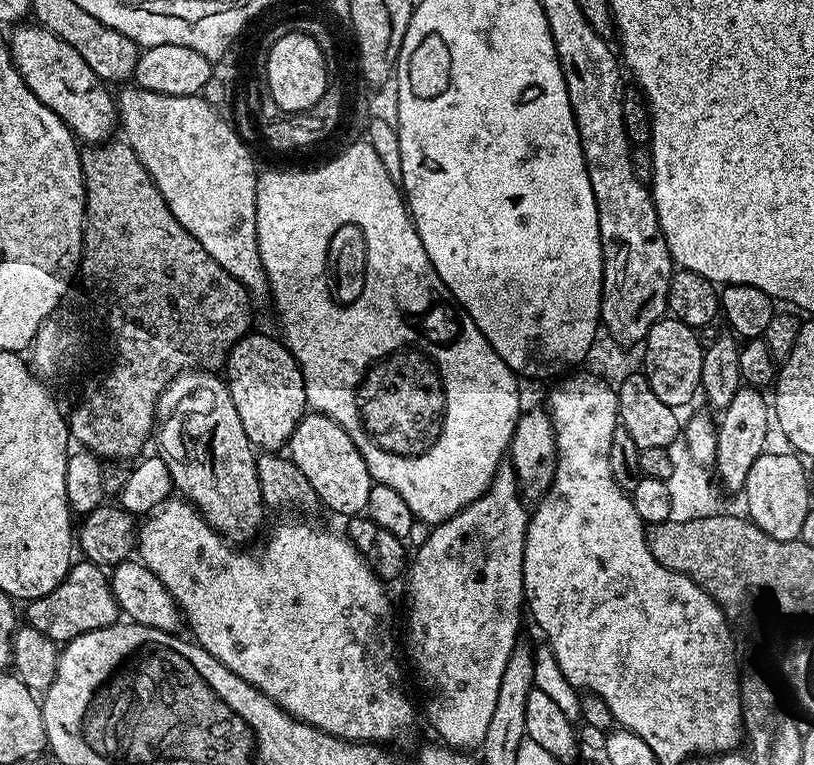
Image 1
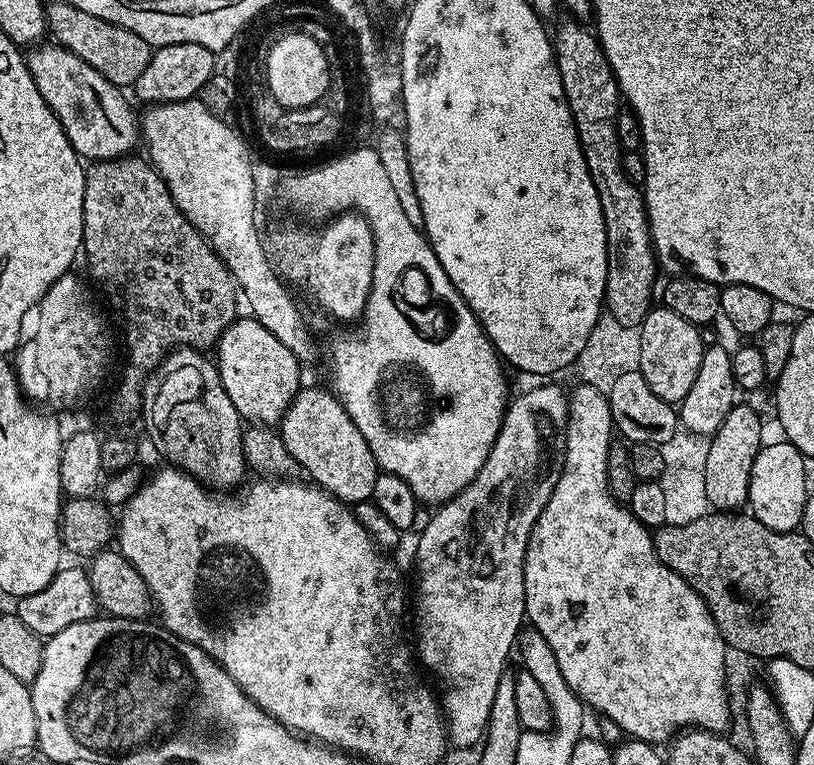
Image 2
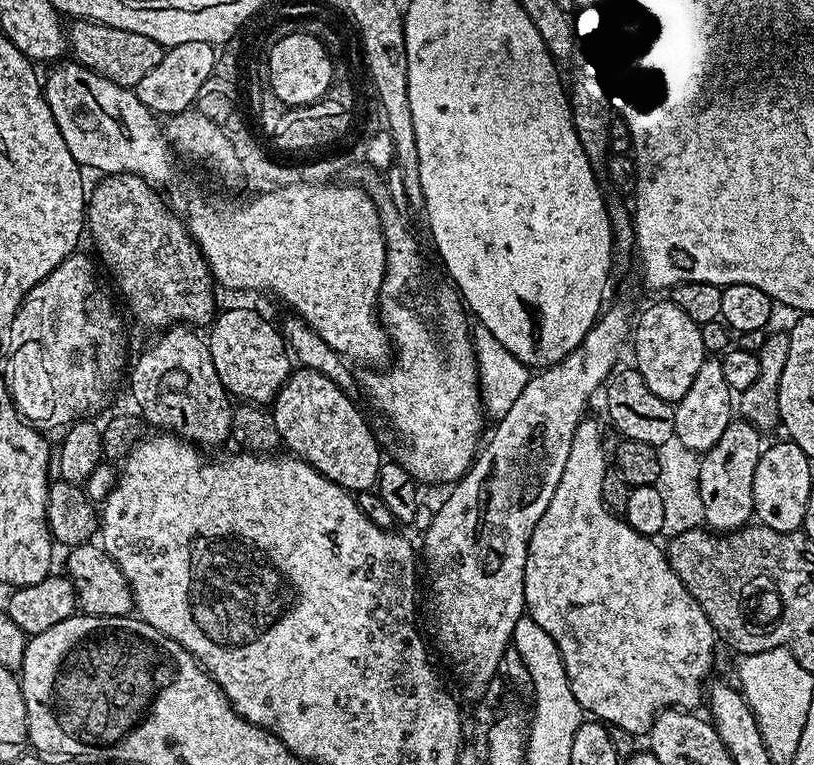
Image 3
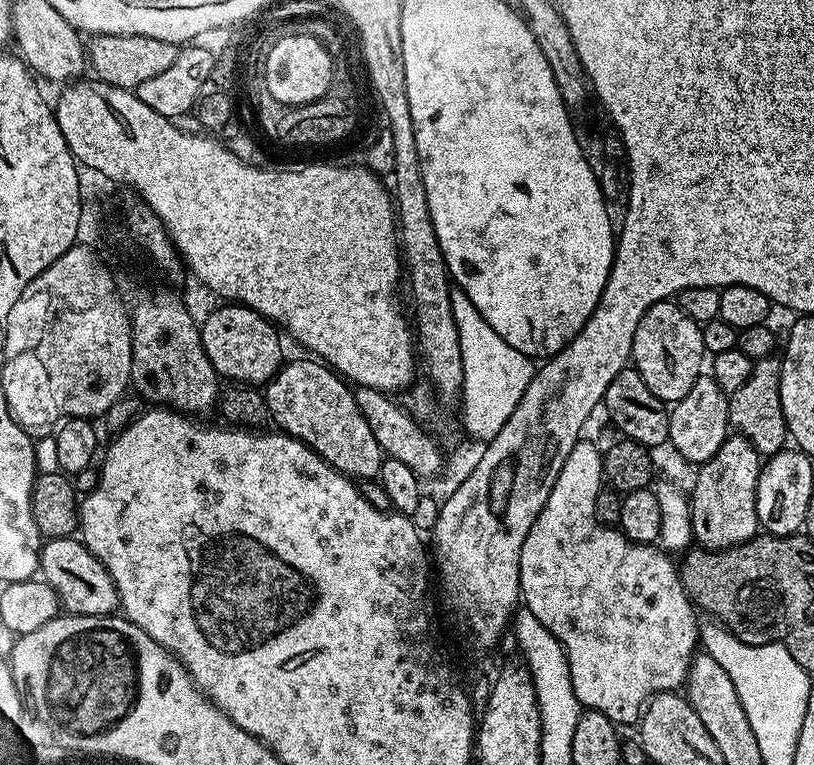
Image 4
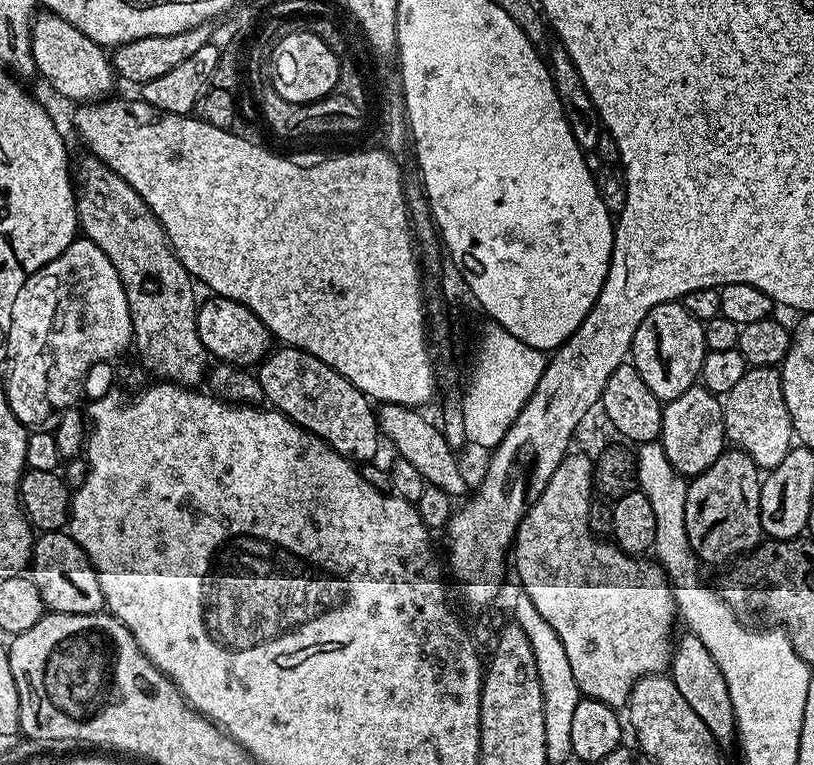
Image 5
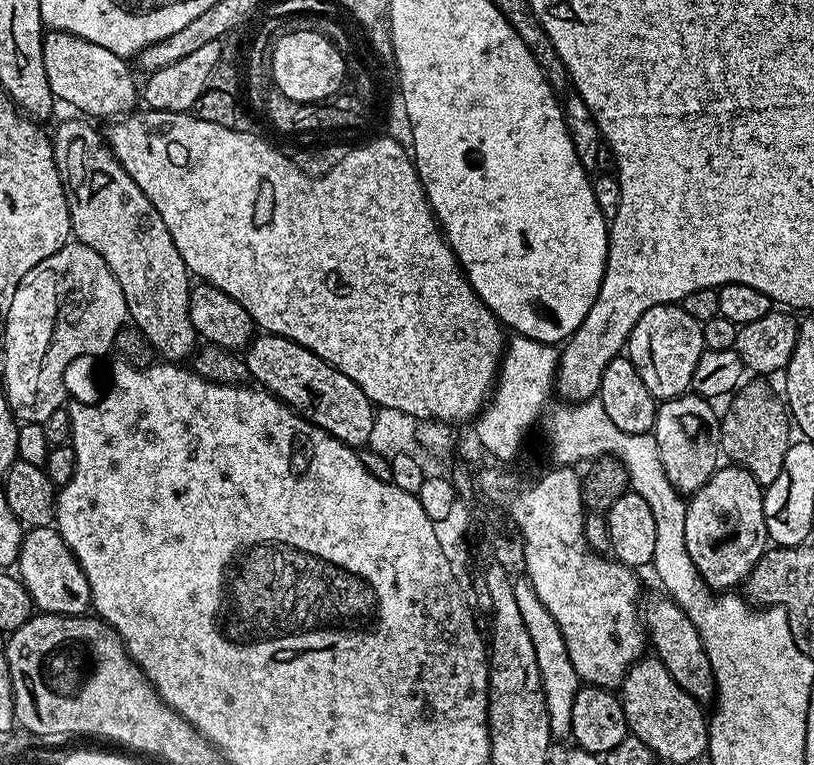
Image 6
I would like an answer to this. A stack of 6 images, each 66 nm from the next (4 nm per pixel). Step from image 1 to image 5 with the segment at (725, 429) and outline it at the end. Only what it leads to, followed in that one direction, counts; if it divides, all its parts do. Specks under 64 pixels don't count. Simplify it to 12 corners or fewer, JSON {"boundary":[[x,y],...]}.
{"boundary":[[721,452],[691,477],[697,561],[727,565],[761,543],[761,469]]}

